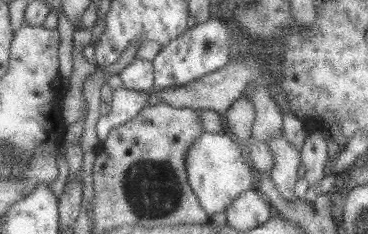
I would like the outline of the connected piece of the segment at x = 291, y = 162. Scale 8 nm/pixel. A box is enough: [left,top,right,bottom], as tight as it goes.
[269,129,301,200]

